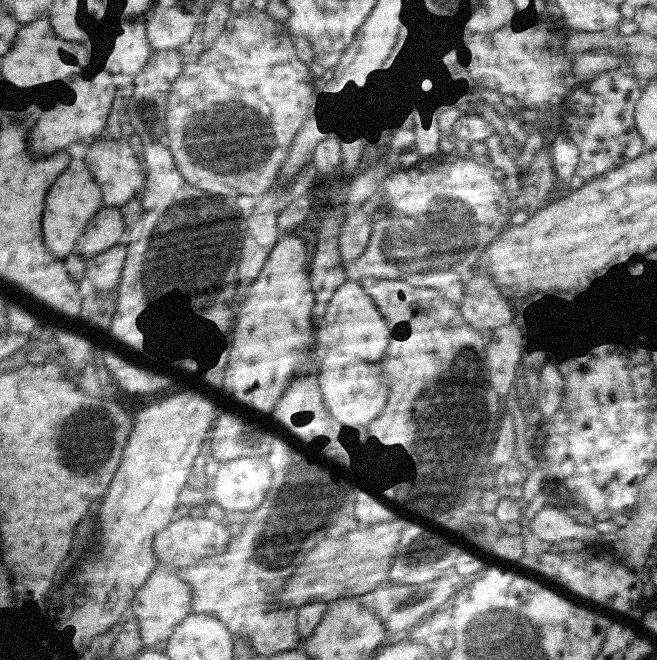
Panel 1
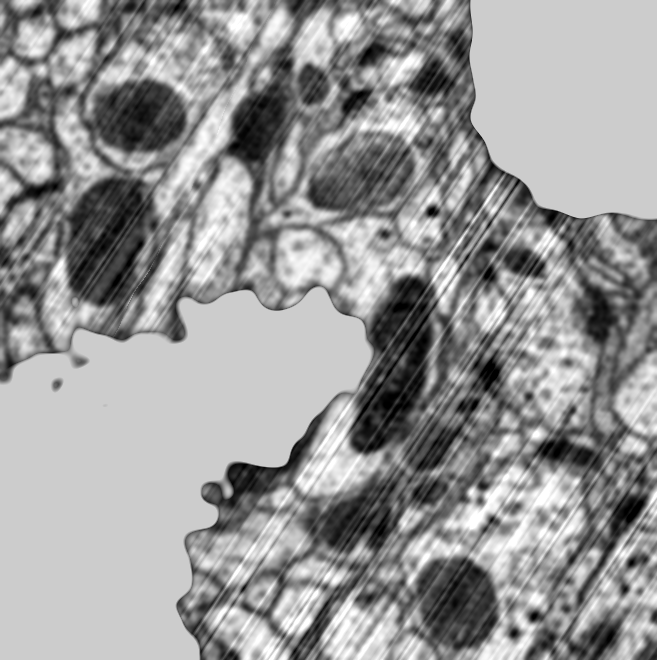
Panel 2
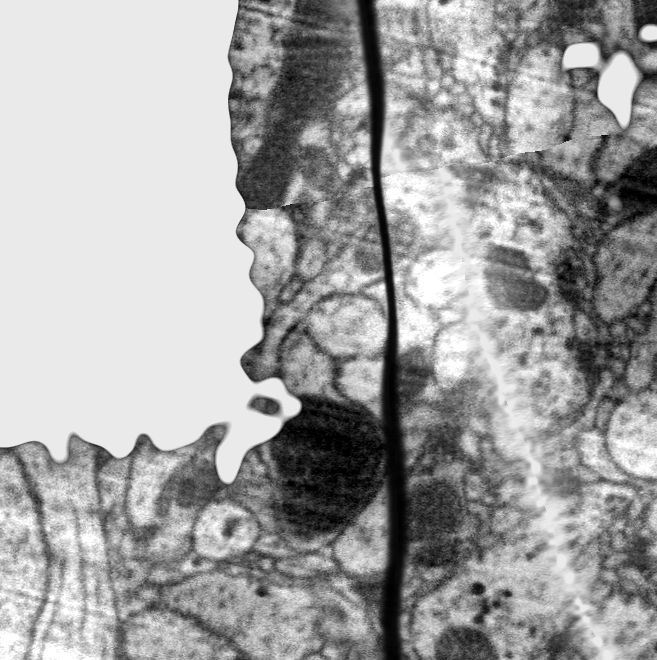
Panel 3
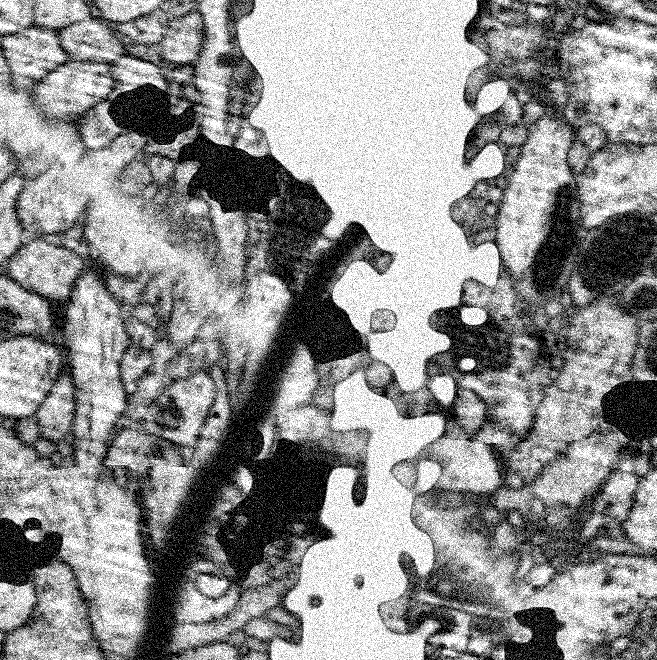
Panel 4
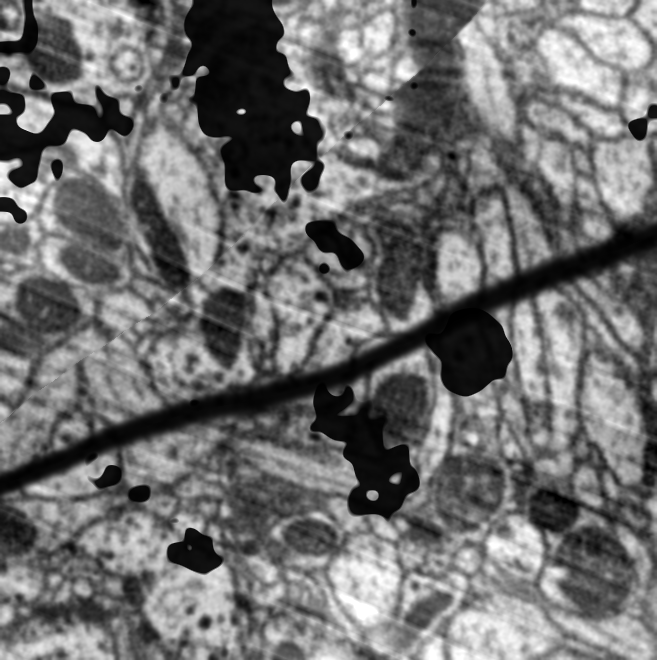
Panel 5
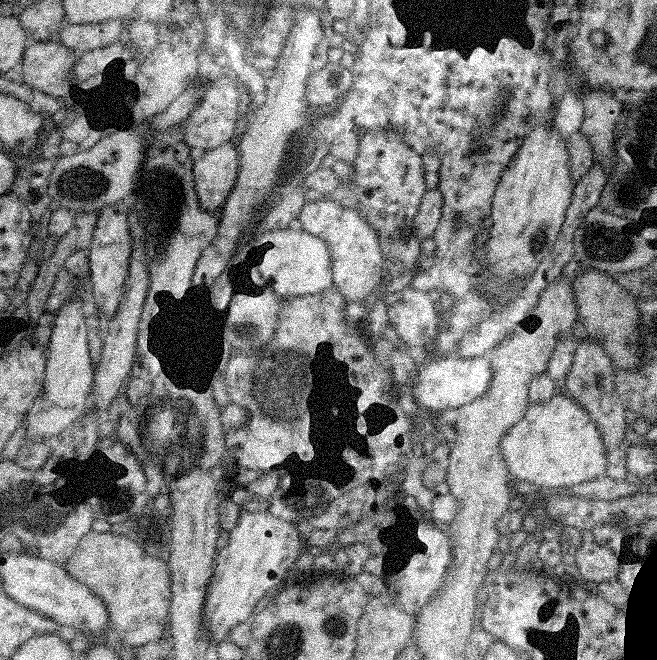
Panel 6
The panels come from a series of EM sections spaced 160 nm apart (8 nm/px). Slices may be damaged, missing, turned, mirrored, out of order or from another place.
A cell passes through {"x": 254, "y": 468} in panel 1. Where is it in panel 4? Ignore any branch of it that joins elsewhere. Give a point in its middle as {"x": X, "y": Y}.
{"x": 188, "y": 605}

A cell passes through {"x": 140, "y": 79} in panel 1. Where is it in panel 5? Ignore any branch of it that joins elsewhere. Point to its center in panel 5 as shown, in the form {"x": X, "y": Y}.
{"x": 596, "y": 121}

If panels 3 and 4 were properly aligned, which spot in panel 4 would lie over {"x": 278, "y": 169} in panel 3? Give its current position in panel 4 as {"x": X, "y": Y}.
{"x": 295, "y": 239}

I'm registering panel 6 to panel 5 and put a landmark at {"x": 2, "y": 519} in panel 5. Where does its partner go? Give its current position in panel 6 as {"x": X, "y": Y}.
{"x": 634, "y": 505}

